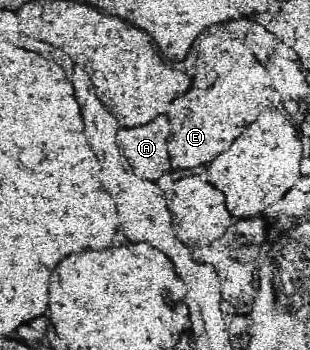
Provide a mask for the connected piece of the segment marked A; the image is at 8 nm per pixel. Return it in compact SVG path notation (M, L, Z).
M161 114L145 126L119 128L117 132L125 160L135 168L135 172L141 172L151 182L171 170L167 154L169 130L169 118Z

